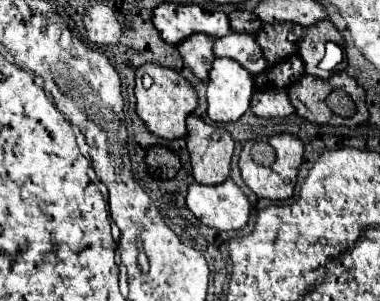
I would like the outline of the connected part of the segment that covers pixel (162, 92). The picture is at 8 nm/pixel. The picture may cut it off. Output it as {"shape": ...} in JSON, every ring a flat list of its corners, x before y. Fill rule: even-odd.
{"shape":[[147,62,141,68,137,68,137,72,135,72,135,98,137,98,137,104,135,104,137,116,145,122,147,130,151,134,155,134,159,138,167,138,167,140,185,136,185,132,187,132,185,118,197,108,197,94,193,90,193,86,183,76,179,76,171,68],[143,74,149,74,153,78,151,88,145,88,141,84]]}

